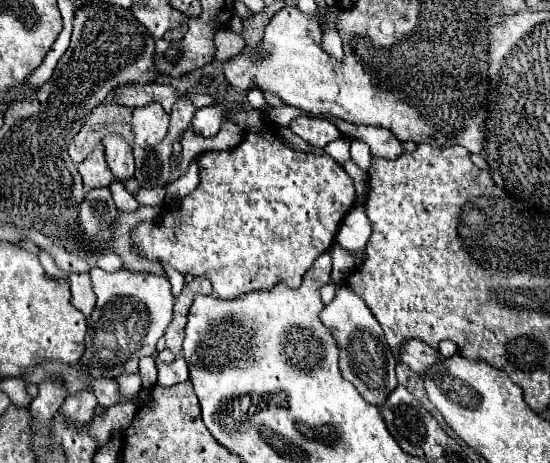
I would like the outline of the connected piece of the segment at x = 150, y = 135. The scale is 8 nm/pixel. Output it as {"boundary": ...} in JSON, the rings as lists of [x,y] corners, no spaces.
{"boundary":[[[150,103],[146,107],[134,109],[132,115],[132,133],[134,143],[140,147],[154,147],[164,141],[168,135],[170,115],[162,109],[160,103]]]}

